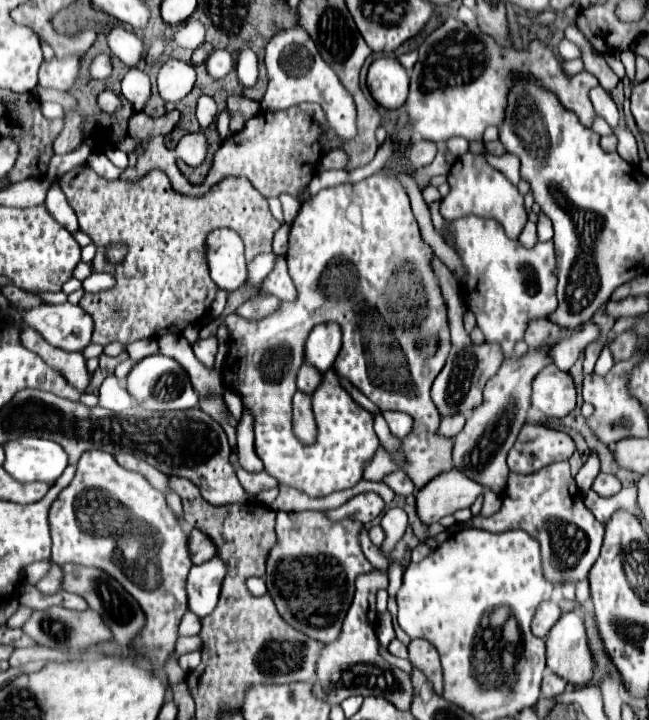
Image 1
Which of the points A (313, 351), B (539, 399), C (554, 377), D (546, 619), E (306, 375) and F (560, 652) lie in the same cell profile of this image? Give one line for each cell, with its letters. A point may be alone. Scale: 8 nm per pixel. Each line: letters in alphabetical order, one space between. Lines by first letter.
A
B C
D
E
F

